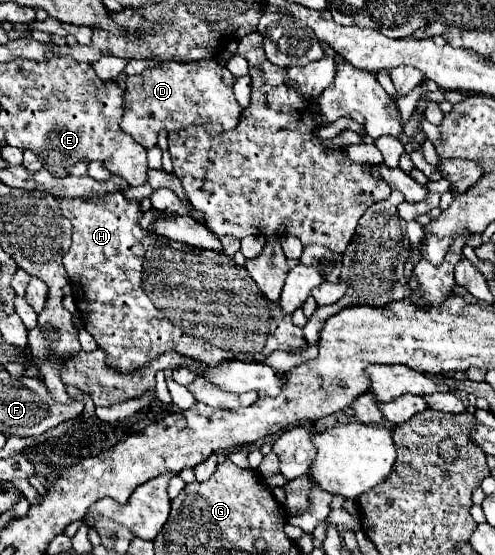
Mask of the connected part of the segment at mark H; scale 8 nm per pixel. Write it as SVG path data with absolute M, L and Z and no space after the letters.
M113 191L93 197L61 197L59 203L65 217L73 223L73 245L63 257L73 297L83 315L85 329L107 353L111 367L135 371L169 349L205 365L215 365L223 349L251 357L259 355L257 359L261 359L277 349L291 351L307 345L303 329L291 321L291 315L285 315L279 303L261 295L247 269L231 257L215 251L199 251L181 241L145 231L139 225L143 217L139 201L127 199L121 191Z

